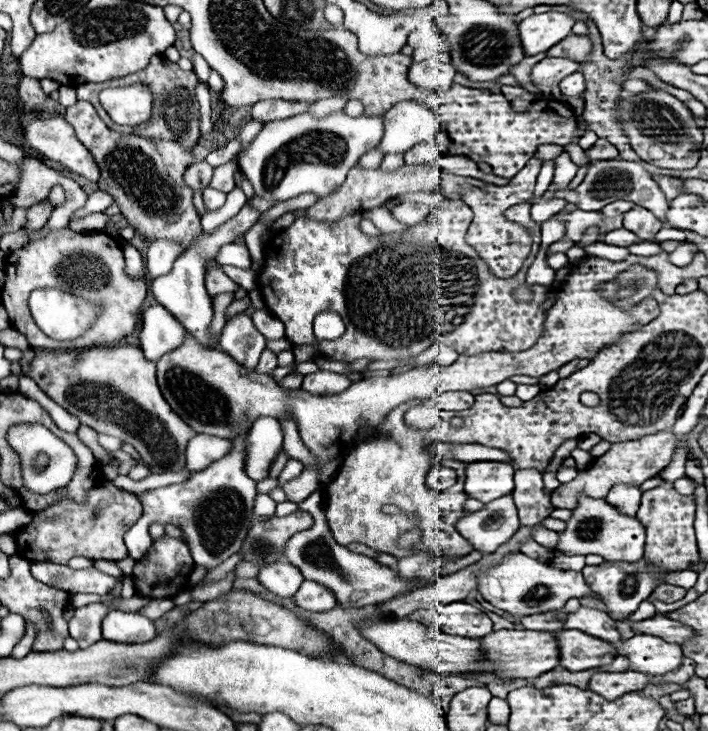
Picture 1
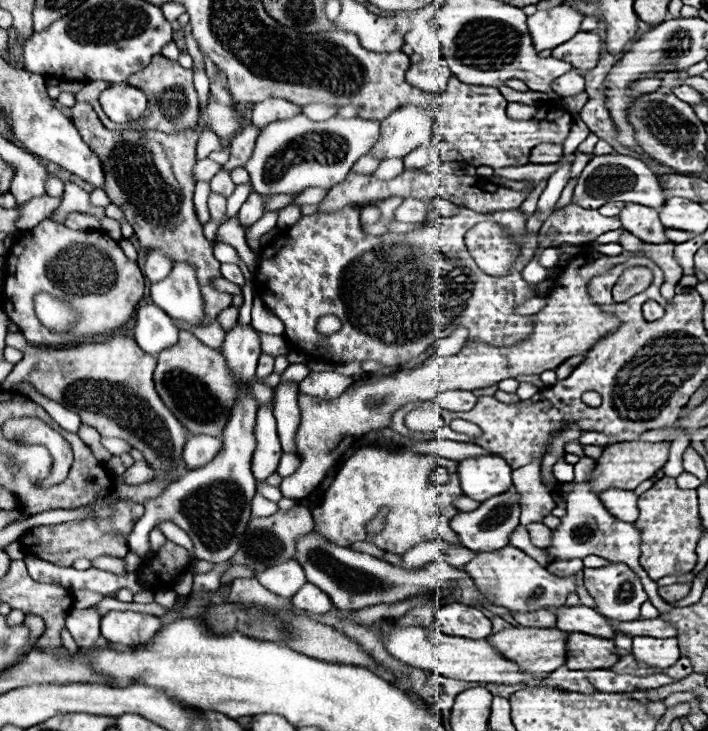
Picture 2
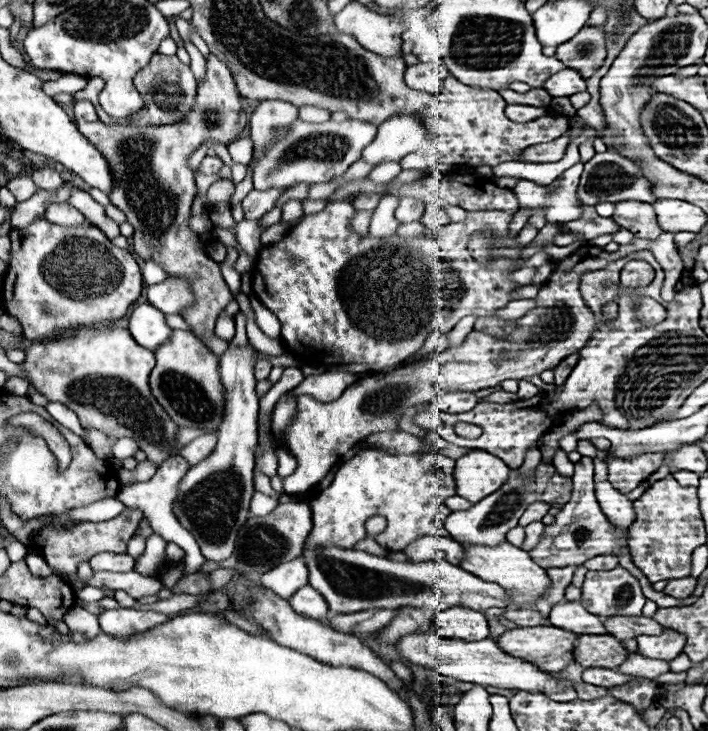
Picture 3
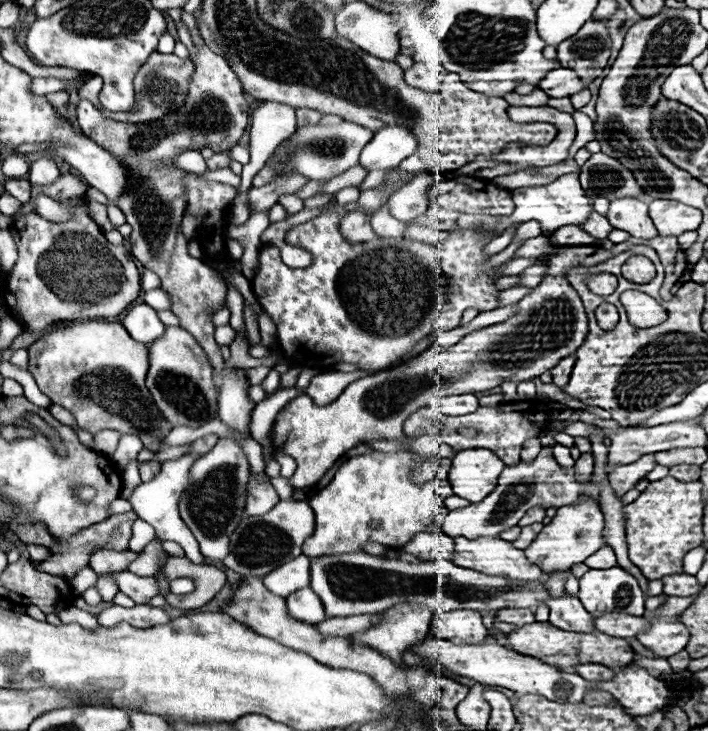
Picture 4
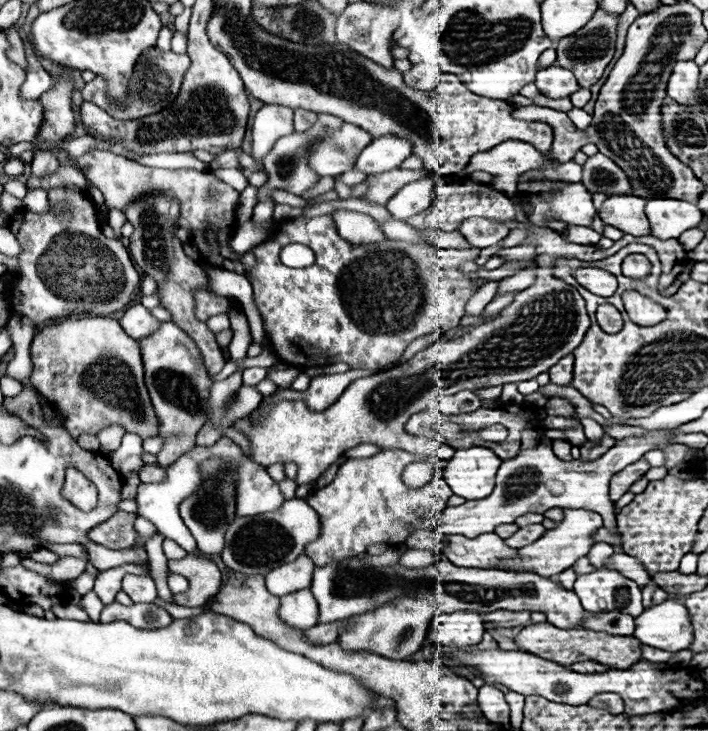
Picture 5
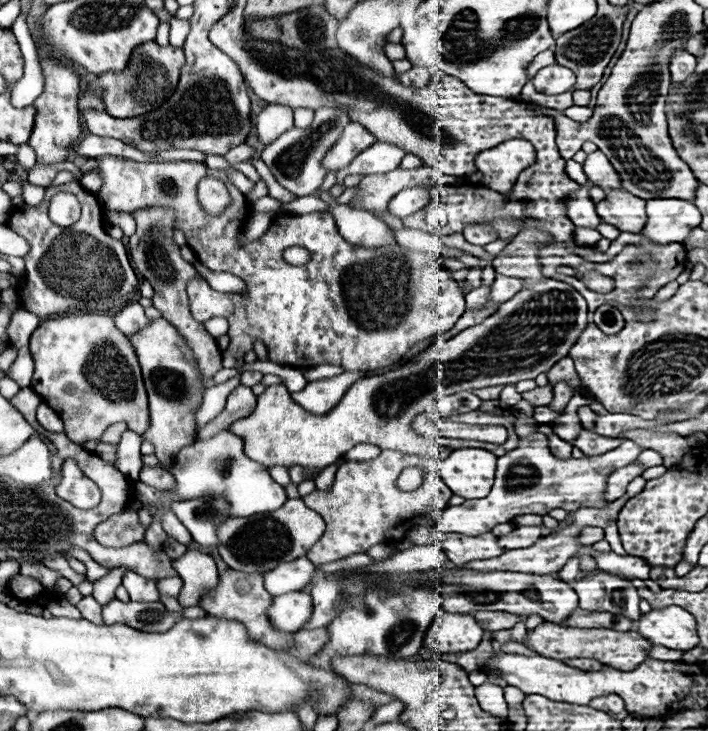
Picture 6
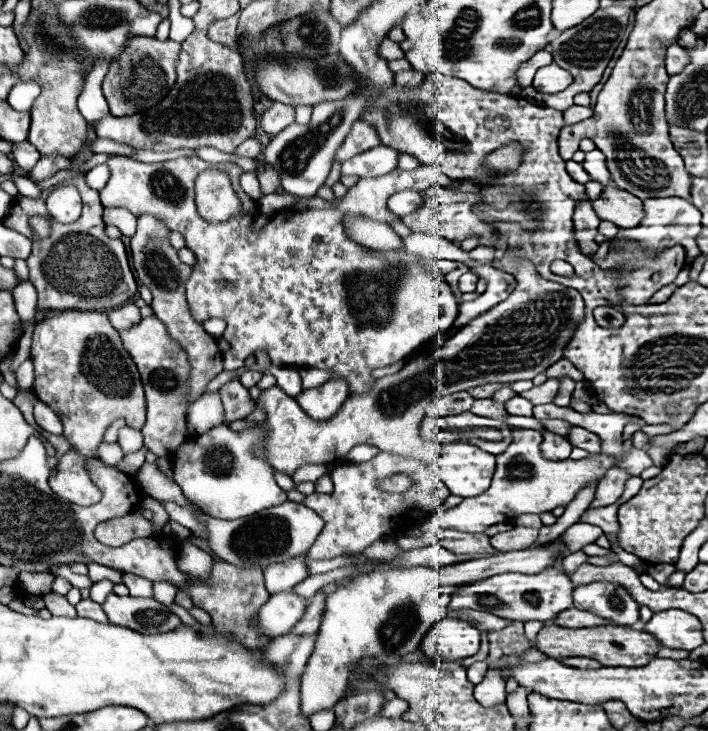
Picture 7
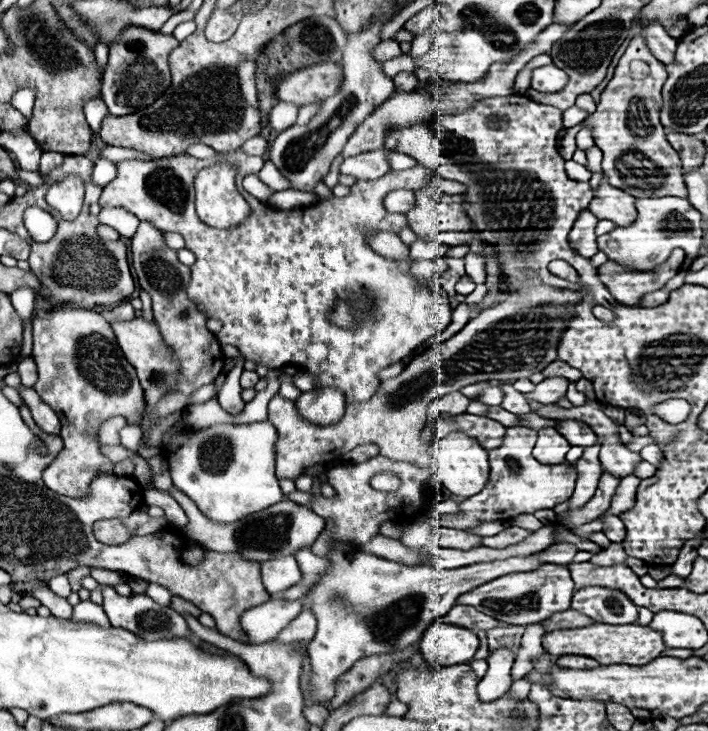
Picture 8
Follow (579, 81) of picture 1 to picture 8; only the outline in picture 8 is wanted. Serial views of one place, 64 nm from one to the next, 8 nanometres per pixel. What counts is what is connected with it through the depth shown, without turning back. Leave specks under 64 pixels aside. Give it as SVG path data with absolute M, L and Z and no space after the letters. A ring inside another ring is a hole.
M554 64L540 66L532 72L530 86L538 92L560 92L560 88L564 88L564 84L568 84L568 74Z

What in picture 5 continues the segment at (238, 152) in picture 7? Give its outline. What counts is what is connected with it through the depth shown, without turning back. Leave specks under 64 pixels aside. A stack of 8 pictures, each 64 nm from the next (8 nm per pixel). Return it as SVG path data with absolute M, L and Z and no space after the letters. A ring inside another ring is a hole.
M228 150L228 152L216 154L216 156L214 156L214 162L216 162L220 168L236 168L236 166L238 166L238 152L236 152L236 150Z

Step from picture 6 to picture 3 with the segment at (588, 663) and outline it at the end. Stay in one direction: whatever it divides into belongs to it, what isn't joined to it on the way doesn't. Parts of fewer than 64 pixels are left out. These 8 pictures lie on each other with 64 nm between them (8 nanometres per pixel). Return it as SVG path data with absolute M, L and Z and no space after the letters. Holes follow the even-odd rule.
M586 668L582 674L582 680L600 688L616 688L616 686L628 684L630 676L620 674L616 670L606 670L606 668Z

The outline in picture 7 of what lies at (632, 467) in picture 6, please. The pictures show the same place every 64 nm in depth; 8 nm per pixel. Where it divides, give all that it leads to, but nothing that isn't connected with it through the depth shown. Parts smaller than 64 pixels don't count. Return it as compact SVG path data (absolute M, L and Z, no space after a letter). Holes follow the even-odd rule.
M610 468L604 476L604 480L600 480L598 490L596 490L596 498L592 500L590 508L600 508L600 506L608 506L614 504L622 492L624 492L624 484L626 480L632 478L632 474L628 474L622 468Z

